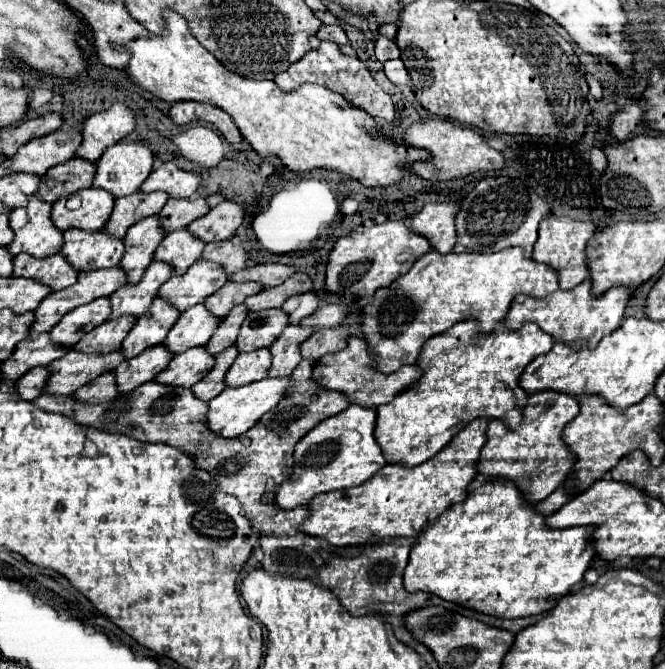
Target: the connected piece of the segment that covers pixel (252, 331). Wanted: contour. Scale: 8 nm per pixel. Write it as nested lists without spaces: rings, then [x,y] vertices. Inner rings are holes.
[[[280,308],[250,312],[240,328],[236,348],[240,352],[252,352],[258,348],[268,348],[288,324],[288,314]]]

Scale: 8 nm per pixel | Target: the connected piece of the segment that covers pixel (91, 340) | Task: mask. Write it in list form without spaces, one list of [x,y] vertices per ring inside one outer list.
[[[118,318],[116,322],[106,320],[96,330],[88,332],[74,348],[86,354],[108,354],[112,350],[120,350],[122,340],[134,326],[136,318]]]

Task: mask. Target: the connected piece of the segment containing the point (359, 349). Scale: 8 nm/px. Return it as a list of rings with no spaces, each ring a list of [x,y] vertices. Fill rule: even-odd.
[[[352,336],[348,338],[348,346],[344,350],[336,352],[336,354],[326,354],[324,358],[320,358],[314,364],[314,370],[312,370],[312,378],[320,386],[324,386],[326,390],[334,390],[334,392],[344,394],[350,400],[350,404],[370,406],[370,408],[378,408],[382,404],[388,404],[396,394],[404,392],[420,376],[422,376],[422,370],[418,366],[402,366],[394,374],[376,372],[366,342],[362,338],[352,338]]]

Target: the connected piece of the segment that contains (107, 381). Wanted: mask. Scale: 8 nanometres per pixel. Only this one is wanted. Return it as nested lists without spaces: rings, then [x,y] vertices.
[[[114,372],[102,374],[102,376],[96,378],[94,382],[90,382],[88,386],[82,386],[80,390],[76,390],[74,398],[76,398],[78,402],[84,402],[84,404],[100,404],[100,402],[108,402],[108,400],[116,398],[116,394],[118,394],[114,382],[116,382]]]

